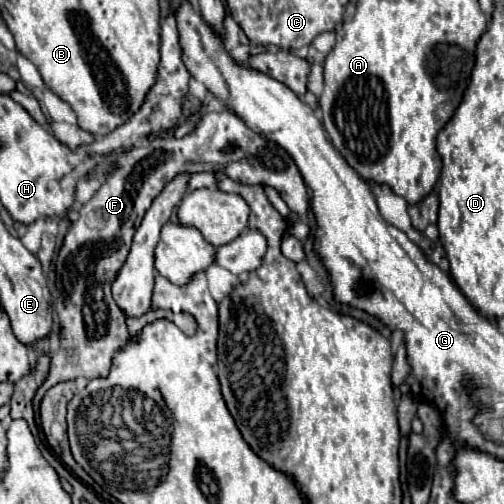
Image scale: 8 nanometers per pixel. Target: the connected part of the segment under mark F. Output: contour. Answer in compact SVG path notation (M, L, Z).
M226 110L224 114L212 112L212 114L202 114L196 126L182 138L174 136L162 136L154 138L148 144L140 146L136 144L132 150L118 154L118 158L112 164L112 170L106 176L106 182L96 190L96 194L82 206L78 212L78 220L70 224L64 242L58 250L56 258L56 288L58 288L58 298L54 302L56 314L58 314L58 348L52 356L50 364L50 374L46 382L38 388L34 396L34 408L38 410L38 404L46 390L50 390L54 384L64 382L64 380L74 380L78 376L84 378L104 378L108 376L108 368L112 364L112 356L116 350L124 346L124 340L128 340L128 328L124 322L124 314L118 308L118 304L112 300L110 294L110 284L116 278L116 272L120 270L120 264L124 264L128 256L128 248L132 246L132 232L136 230L136 224L144 218L144 212L150 208L152 200L162 192L164 184L172 180L172 176L180 172L224 172L230 176L234 182L240 184L266 184L272 186L282 200L288 204L288 208L298 214L300 218L308 216L308 188L304 184L304 178L294 164L294 160L284 152L278 144L272 144L252 132L234 112Z

